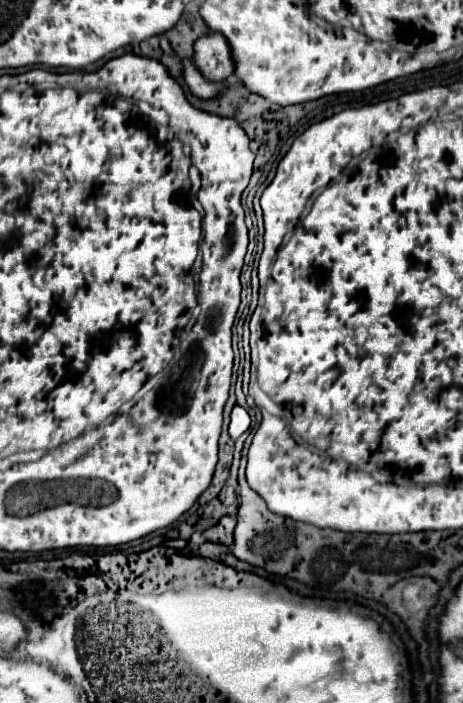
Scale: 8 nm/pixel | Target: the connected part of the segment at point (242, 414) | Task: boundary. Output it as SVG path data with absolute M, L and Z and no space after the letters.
M235 405L235 407L233 407L233 413L231 413L231 423L229 423L229 437L231 437L231 439L241 437L241 435L249 429L249 425L251 425L249 413L247 413L243 407Z

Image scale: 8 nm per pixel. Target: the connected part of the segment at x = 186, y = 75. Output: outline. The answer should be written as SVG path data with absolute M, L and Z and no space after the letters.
M183 59L183 79L191 91L191 95L199 97L199 99L213 99L219 95L219 85L207 81L201 71L197 69L197 65L193 63L193 59Z

